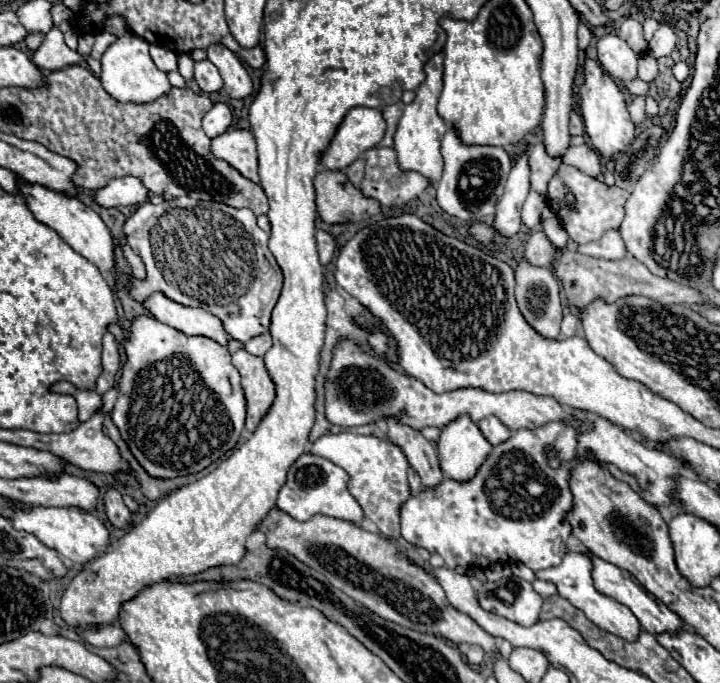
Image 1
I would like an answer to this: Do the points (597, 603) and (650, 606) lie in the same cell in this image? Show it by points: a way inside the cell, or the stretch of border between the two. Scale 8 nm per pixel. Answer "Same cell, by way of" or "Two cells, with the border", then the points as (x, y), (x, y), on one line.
Two cells, with the border (592, 577), (593, 584), (599, 592), (629, 607), (629, 610), (635, 614), (637, 620), (641, 623), (643, 630)

